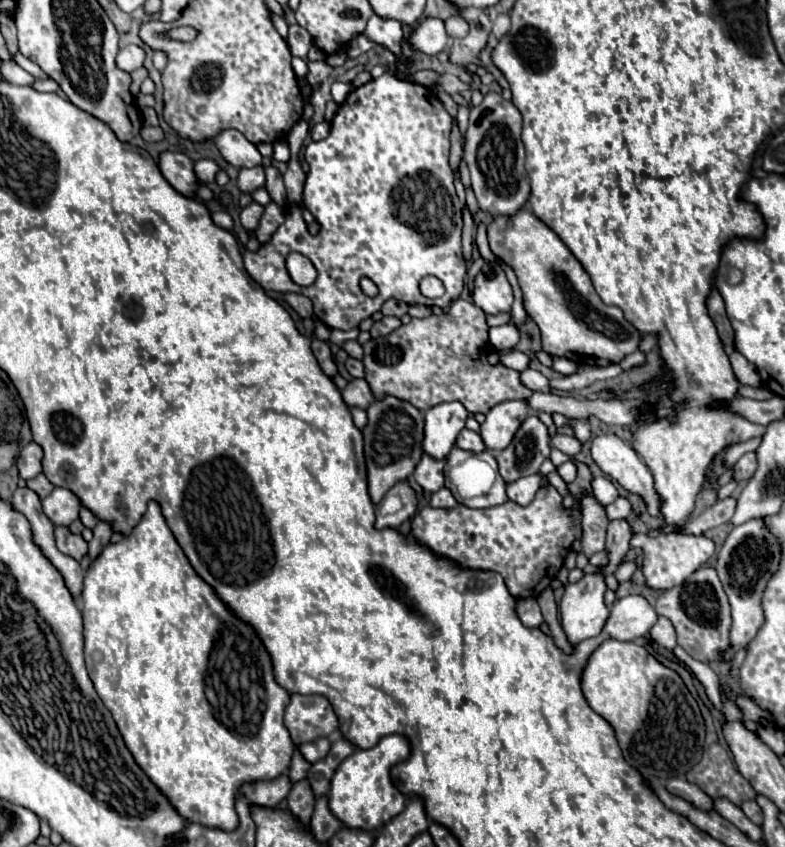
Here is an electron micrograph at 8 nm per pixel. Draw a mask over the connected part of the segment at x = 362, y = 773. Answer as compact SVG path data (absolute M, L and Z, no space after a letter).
M387 735L371 749L357 749L337 767L331 789L329 789L329 807L335 817L339 817L347 827L355 829L377 829L385 825L395 815L405 809L407 797L393 785L391 769L409 757L409 741L403 735Z

